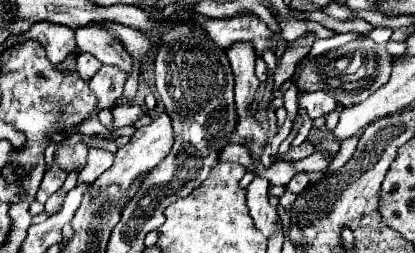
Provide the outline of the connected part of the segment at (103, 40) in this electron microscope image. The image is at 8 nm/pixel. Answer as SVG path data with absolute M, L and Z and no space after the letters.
M97 24L81 26L79 30L75 30L75 42L79 52L89 52L103 64L119 66L123 72L131 70L131 56L105 28L99 28Z

